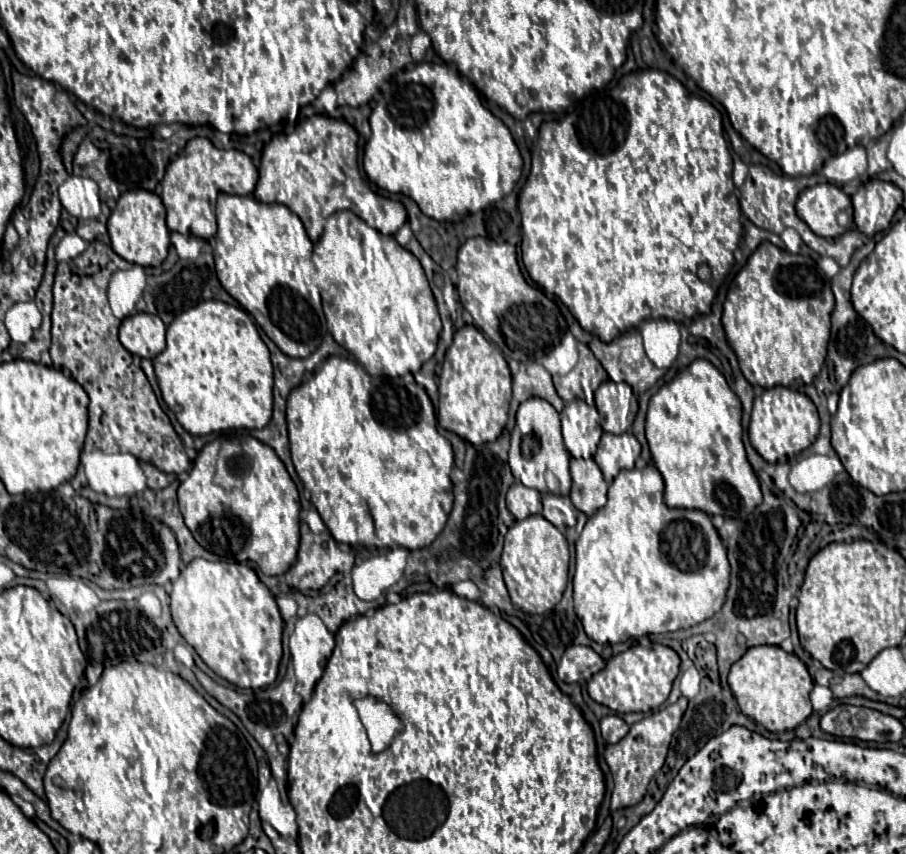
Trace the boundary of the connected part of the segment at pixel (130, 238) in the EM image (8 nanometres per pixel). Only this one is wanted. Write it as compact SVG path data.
M148 190L124 192L108 218L108 234L114 252L124 260L138 266L160 266L170 248L170 230L166 226L166 210L160 196Z

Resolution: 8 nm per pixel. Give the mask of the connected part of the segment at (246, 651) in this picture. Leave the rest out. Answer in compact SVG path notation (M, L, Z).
M196 558L188 566L181 566L178 578L164 588L170 596L174 626L212 672L238 688L262 688L268 686L270 660L272 682L276 680L278 656L282 658L282 630L278 630L278 620L260 620L260 628L258 616L264 616L264 612L266 616L278 616L280 610L272 592L252 568L236 560Z

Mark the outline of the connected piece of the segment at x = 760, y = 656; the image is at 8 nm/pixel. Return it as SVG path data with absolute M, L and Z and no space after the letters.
M754 646L732 664L728 684L740 710L770 732L792 730L812 714L810 690L814 686L806 664L780 646Z

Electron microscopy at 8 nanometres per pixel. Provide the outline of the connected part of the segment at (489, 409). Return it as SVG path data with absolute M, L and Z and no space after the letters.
M464 326L454 334L452 346L446 350L442 371L438 378L438 424L470 444L494 442L508 420L508 404L512 398L512 376L509 366L501 352L488 342L488 338L476 326Z

